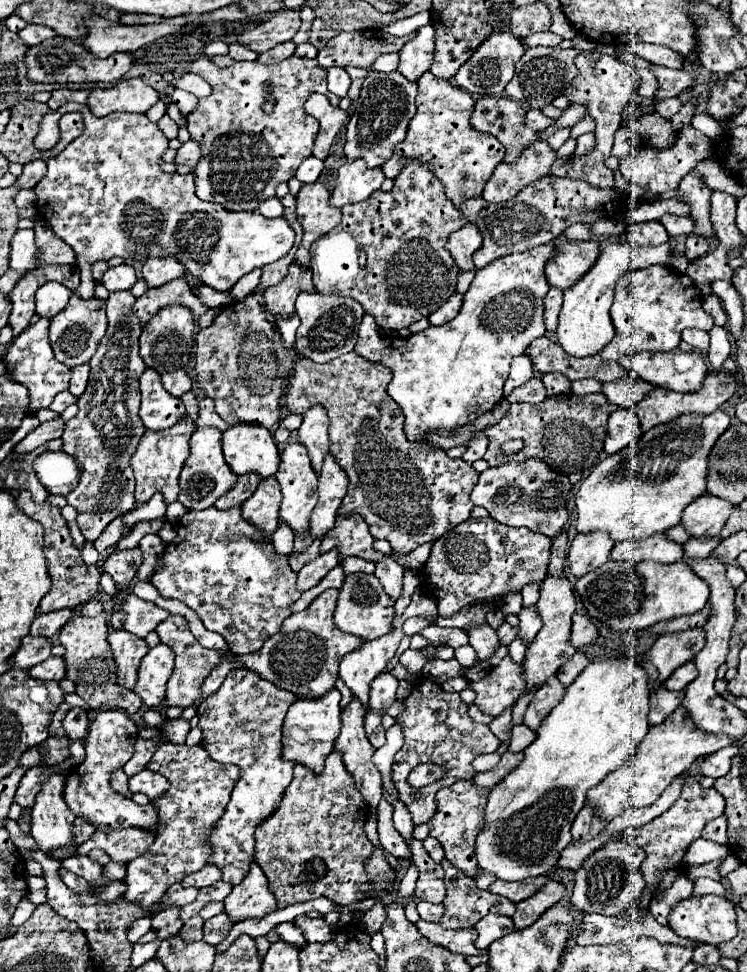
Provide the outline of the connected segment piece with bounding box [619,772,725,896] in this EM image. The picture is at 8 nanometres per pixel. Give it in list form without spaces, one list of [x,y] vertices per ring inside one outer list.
[[[689,772],[683,774],[685,776],[685,784],[681,790],[681,796],[677,798],[677,802],[663,812],[659,818],[651,820],[649,824],[645,824],[643,828],[629,828],[623,830],[619,834],[619,838],[623,838],[625,842],[633,844],[635,848],[643,848],[643,852],[647,854],[647,858],[643,860],[641,866],[641,874],[645,880],[645,894],[649,896],[659,896],[663,894],[679,874],[687,872],[687,864],[683,862],[683,854],[689,848],[689,844],[693,840],[697,840],[705,828],[705,824],[717,816],[723,816],[725,810],[725,800],[717,794],[717,790],[713,788],[703,788],[695,776],[691,776]]]

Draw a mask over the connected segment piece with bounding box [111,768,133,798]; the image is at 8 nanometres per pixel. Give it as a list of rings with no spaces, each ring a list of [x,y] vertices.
[[[117,768],[117,772],[113,772],[113,776],[111,776],[111,786],[113,786],[113,790],[115,790],[115,792],[123,794],[125,798],[131,798],[131,796],[133,796],[133,792],[129,792],[127,776],[125,776],[123,768]]]

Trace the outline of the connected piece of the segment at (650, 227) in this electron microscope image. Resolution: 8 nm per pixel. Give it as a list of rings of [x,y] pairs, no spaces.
[[[631,222],[627,226],[625,238],[635,246],[657,246],[669,240],[661,222]]]

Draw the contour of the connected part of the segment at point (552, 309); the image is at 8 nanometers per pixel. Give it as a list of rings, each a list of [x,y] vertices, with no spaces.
[[[551,288],[545,296],[545,312],[543,312],[545,328],[549,332],[555,332],[555,328],[557,328],[557,316],[559,316],[561,304],[563,304],[563,292],[559,288]]]

